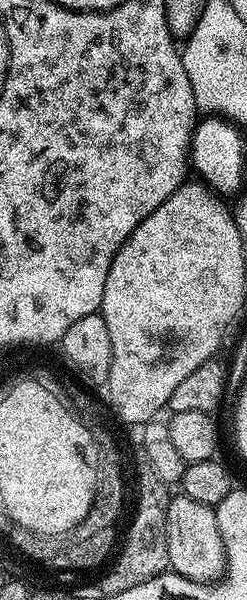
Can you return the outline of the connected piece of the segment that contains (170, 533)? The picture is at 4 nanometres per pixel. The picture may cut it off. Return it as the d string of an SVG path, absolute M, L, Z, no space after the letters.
M184 493L174 494L166 509L166 531L169 567L176 574L204 582L214 580L224 570L225 546L214 508Z

